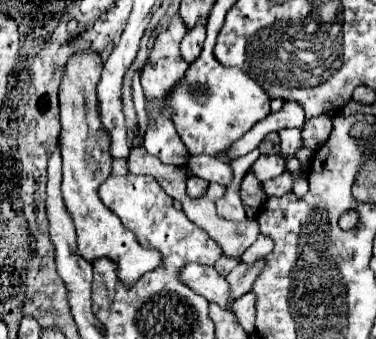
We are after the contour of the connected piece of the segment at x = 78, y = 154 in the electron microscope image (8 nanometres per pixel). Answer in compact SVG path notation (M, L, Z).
M76 52L72 60L66 62L64 78L60 84L60 152L64 152L64 180L62 194L68 214L72 216L76 228L78 256L90 264L98 258L112 260L118 268L118 280L132 288L146 272L156 270L162 262L162 254L154 248L144 248L136 236L124 228L120 218L108 210L98 198L98 186L110 176L112 156L108 156L108 132L100 128L100 116L96 108L96 80L100 78L102 58L96 52Z

